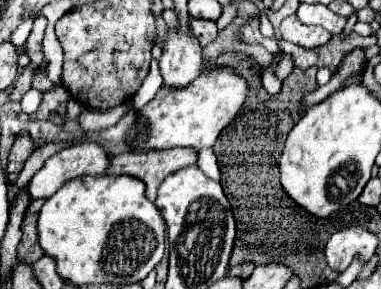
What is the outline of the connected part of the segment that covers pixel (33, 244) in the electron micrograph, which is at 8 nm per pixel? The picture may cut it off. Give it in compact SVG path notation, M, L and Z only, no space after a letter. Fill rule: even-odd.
M45 198L33 200L31 206L27 208L25 220L23 220L23 238L19 244L19 260L23 262L37 262L43 256L43 248L39 246L39 238L37 238L37 216L41 206L45 204Z

